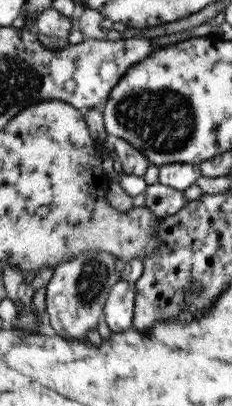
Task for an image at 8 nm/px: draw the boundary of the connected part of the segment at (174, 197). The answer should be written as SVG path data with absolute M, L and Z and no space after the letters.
M161 184L147 185L145 206L152 210L159 218L178 213L186 204L187 197L183 191Z

